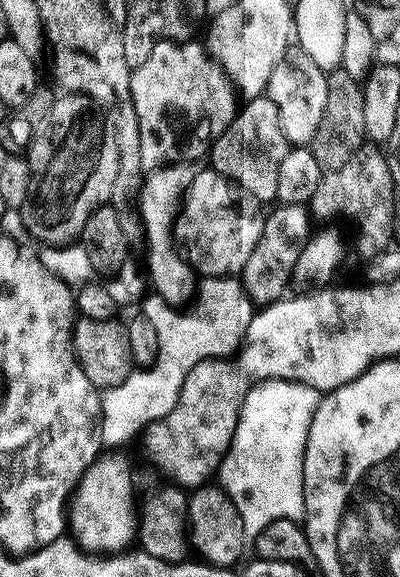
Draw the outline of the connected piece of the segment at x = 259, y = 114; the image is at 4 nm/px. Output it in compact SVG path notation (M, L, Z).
M267 97L247 100L243 104L245 107L241 109L240 116L233 118L228 124L228 128L222 134L215 136L214 142L210 147L210 155L212 151L211 166L220 174L228 176L233 183L244 188L253 199L263 201L263 199L276 199L276 181L274 178L273 160L263 159L263 155L273 155L273 157L281 154L282 148L285 146L286 140L282 129L278 125L278 109L274 105L274 101L270 101Z

